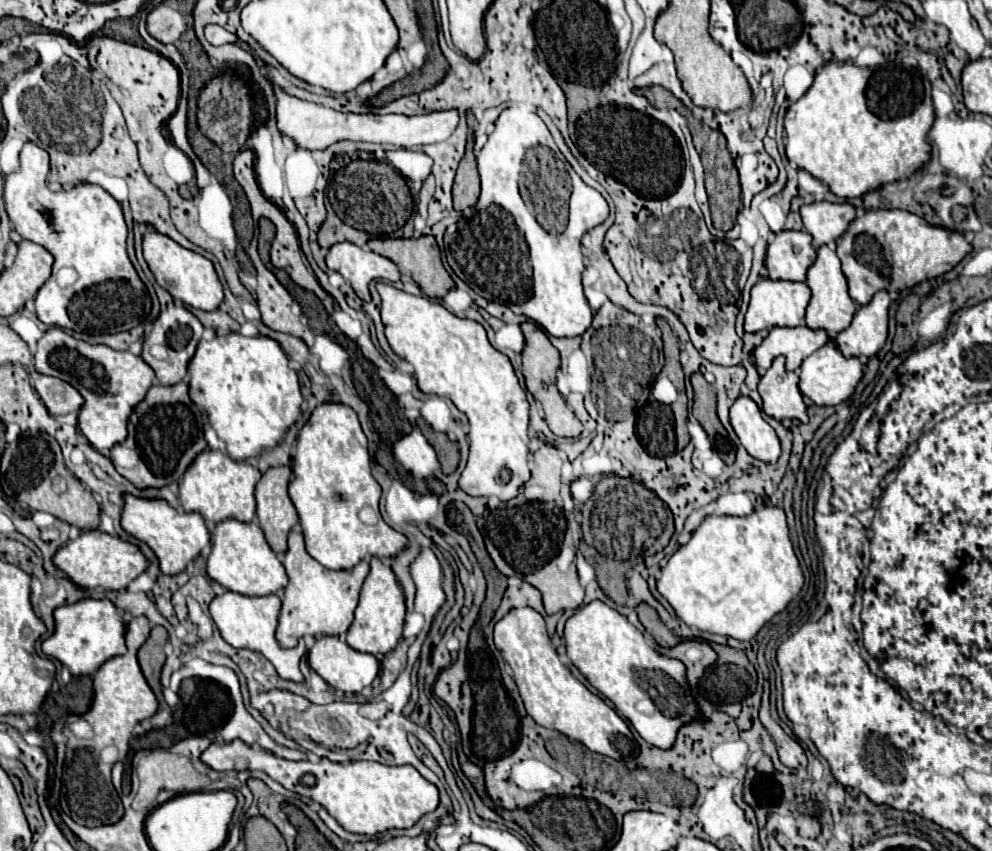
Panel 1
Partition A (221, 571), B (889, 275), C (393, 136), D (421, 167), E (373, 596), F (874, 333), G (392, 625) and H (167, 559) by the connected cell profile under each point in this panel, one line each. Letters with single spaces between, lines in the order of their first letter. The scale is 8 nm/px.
A
B
C
D
E G
F
H

